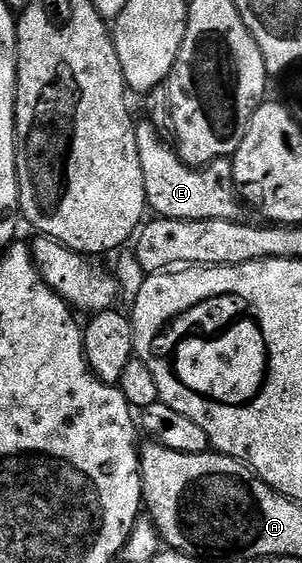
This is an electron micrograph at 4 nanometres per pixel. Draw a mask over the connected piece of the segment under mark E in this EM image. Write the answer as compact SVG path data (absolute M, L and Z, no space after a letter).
M150 122L136 127L137 154L141 154L141 174L145 174L145 194L147 207L156 217L164 220L239 220L241 201L235 191L235 179L231 169L231 160L214 160L206 168L190 168L182 160L174 147L166 148L164 141Z

